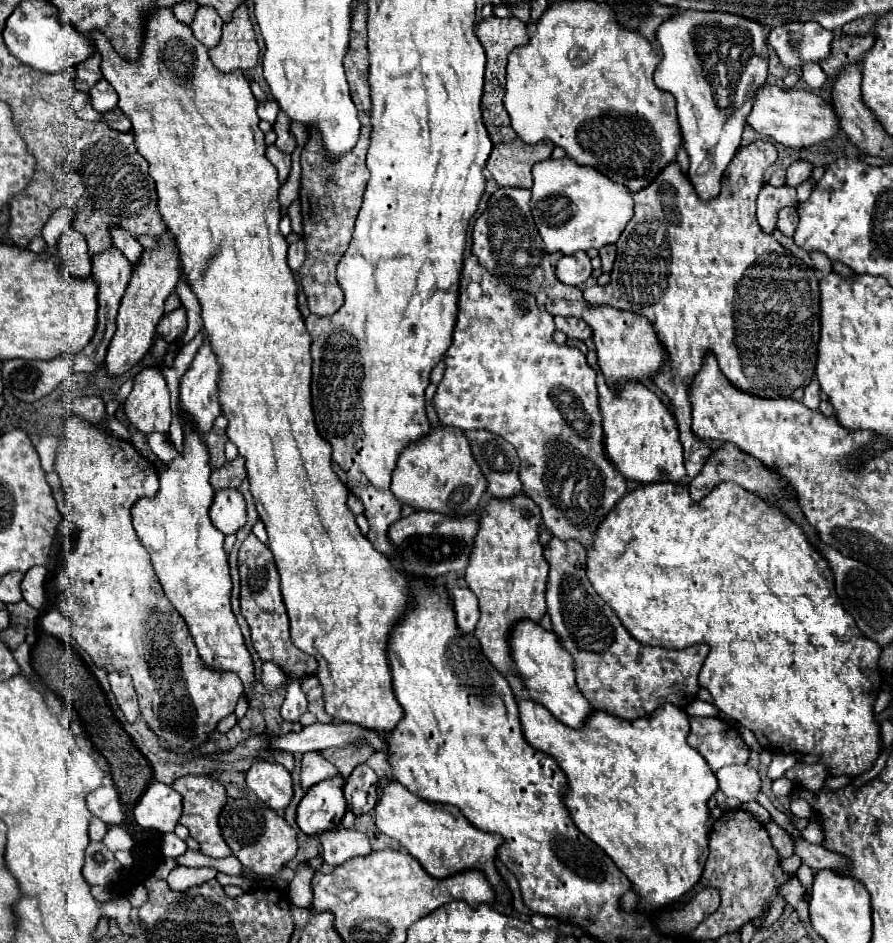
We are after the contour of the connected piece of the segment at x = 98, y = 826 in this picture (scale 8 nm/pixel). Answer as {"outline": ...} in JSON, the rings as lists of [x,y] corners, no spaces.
{"outline":[[[91,817],[91,821],[89,821],[89,837],[91,837],[93,841],[101,841],[105,833],[107,833],[107,825],[105,825],[101,819]]]}

